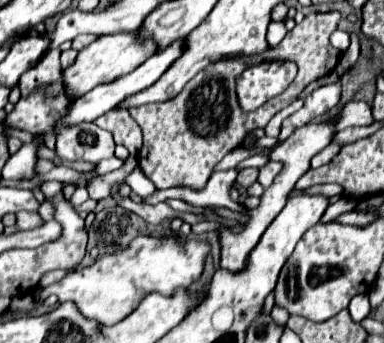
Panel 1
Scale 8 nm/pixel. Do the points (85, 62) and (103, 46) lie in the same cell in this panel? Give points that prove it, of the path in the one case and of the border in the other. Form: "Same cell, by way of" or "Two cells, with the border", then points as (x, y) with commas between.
Same cell, by way of (92, 51)

